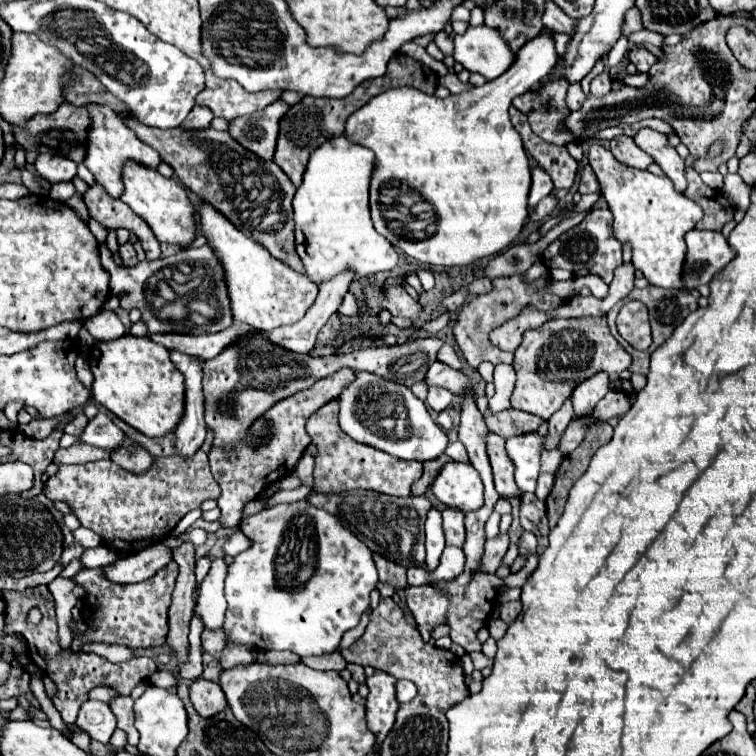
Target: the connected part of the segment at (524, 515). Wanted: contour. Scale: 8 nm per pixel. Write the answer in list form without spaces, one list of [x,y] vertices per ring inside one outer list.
[[[534,494],[522,496],[520,506],[520,524],[524,530],[536,534],[538,550],[548,546],[548,518],[546,518],[546,504],[538,500]]]

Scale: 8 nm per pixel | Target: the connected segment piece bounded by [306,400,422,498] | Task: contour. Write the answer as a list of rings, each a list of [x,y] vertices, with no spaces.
[[[332,400],[314,412],[306,424],[312,442],[318,448],[314,466],[314,490],[322,494],[336,494],[354,488],[374,490],[388,496],[410,496],[410,486],[422,476],[422,462],[398,460],[372,446],[358,444],[348,438],[338,426],[338,402]]]

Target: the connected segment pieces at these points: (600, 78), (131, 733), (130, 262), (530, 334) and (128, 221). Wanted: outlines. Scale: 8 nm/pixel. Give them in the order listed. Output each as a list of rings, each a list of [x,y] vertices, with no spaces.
[[[602,72],[598,74],[596,78],[592,78],[592,84],[590,84],[590,92],[594,96],[604,96],[612,90],[612,78],[608,76],[608,72]]]
[[[118,696],[110,708],[118,718],[118,728],[128,734],[128,744],[138,746],[138,730],[134,728],[134,700],[130,696]]]
[[[126,242],[124,246],[120,246],[120,258],[122,258],[122,264],[124,264],[124,266],[136,266],[136,264],[138,264],[134,246],[132,246],[130,242]]]
[[[576,318],[576,320],[548,320],[538,330],[526,330],[522,344],[514,358],[516,386],[512,392],[512,408],[536,414],[548,420],[572,390],[598,372],[620,374],[632,364],[630,354],[612,338],[606,318]]]
[[[94,184],[86,190],[84,202],[88,206],[90,218],[94,218],[106,230],[118,230],[118,228],[130,230],[142,242],[148,260],[160,258],[160,242],[156,242],[156,236],[152,234],[150,226],[138,214],[134,214],[128,204],[110,198],[100,184]]]

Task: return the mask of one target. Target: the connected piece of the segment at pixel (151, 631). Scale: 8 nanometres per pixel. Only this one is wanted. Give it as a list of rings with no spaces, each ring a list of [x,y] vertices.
[[[170,562],[144,582],[128,586],[108,582],[102,576],[102,568],[80,570],[74,576],[74,580],[86,590],[86,596],[82,600],[82,620],[86,624],[86,634],[82,638],[74,638],[72,646],[82,646],[84,642],[106,642],[106,644],[124,644],[132,650],[138,650],[164,644],[168,634],[168,606],[176,576],[178,576],[176,562]]]

